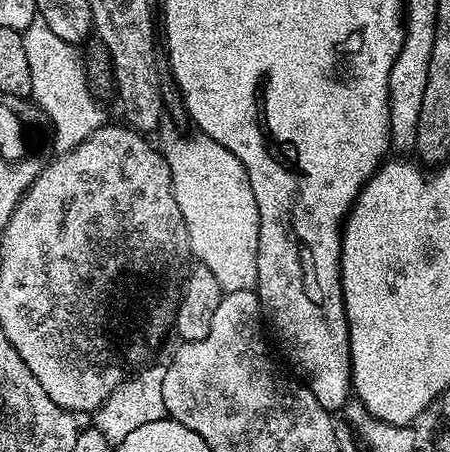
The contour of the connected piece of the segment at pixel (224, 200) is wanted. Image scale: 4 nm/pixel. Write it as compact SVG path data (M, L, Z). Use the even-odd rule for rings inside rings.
M165 113L159 119L156 145L171 171L175 201L186 222L189 252L210 269L223 292L251 291L257 283L260 214L249 174L238 157L218 141L199 133L182 137L181 130Z

